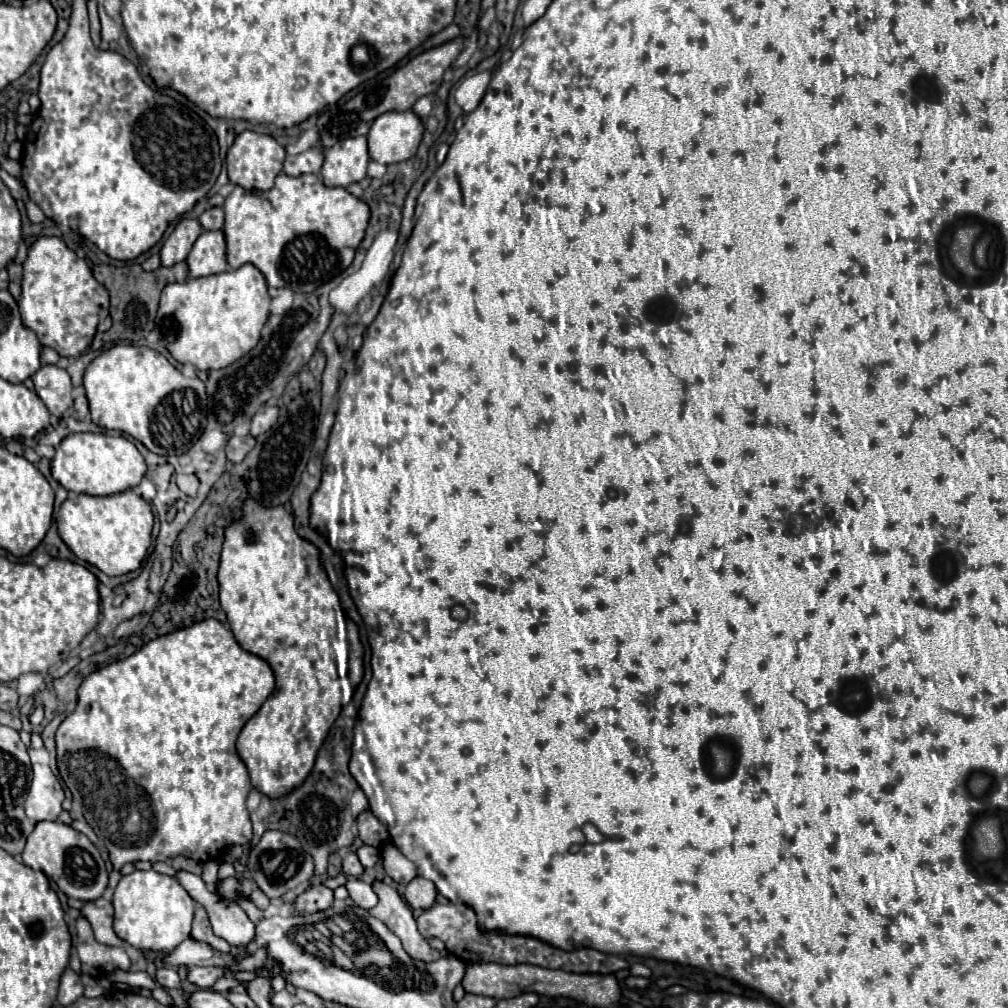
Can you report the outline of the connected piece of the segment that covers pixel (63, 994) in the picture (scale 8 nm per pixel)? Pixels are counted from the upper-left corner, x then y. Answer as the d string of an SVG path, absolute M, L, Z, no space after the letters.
M67 968L61 976L61 986L59 986L59 994L57 1000L61 1006L67 1006L71 1002L75 1002L79 996L83 996L83 984L81 984L81 976L77 972L73 972L71 968Z

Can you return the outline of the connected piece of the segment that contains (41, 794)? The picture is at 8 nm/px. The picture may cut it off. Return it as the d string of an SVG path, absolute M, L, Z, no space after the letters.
M33 764L33 782L25 800L25 812L33 822L57 820L65 794L61 782L53 776L49 766Z

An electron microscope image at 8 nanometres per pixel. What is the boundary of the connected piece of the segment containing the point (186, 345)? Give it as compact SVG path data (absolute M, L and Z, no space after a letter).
M243 264L237 270L221 272L205 278L187 278L183 284L167 284L161 292L159 312L155 318L155 328L167 342L169 354L181 364L193 364L199 370L219 370L235 360L243 358L261 338L261 328L269 318L271 296L267 292L265 276L253 266Z

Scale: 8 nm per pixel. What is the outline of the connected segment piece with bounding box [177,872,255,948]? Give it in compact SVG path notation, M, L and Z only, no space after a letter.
M179 872L177 880L183 884L189 896L207 910L215 936L227 940L235 948L247 948L247 944L255 938L255 924L247 918L239 904L223 900L215 892L209 892L197 874Z

